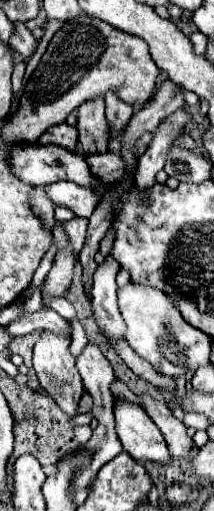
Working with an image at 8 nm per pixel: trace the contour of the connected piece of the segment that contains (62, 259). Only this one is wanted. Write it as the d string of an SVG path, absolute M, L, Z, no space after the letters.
M57 222L53 228L53 236L57 242L57 256L53 262L53 268L47 274L43 294L53 294L53 296L65 296L67 288L71 286L73 280L73 264L77 260L77 254L71 250L67 234L61 230L61 224Z

